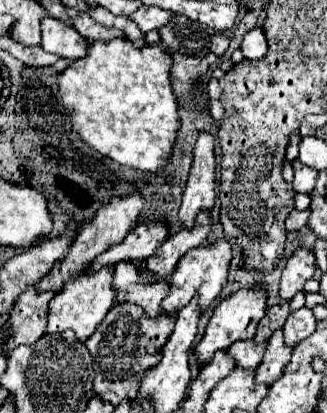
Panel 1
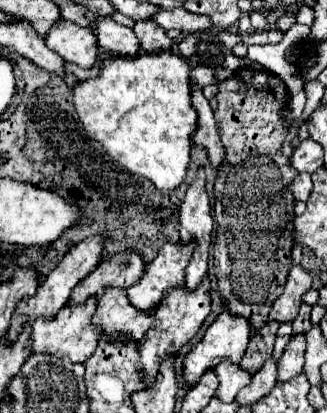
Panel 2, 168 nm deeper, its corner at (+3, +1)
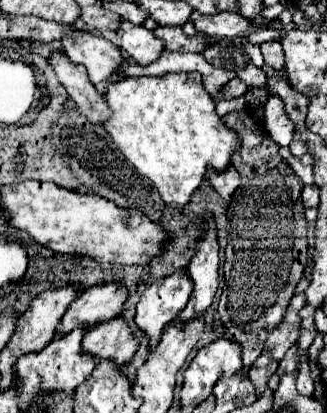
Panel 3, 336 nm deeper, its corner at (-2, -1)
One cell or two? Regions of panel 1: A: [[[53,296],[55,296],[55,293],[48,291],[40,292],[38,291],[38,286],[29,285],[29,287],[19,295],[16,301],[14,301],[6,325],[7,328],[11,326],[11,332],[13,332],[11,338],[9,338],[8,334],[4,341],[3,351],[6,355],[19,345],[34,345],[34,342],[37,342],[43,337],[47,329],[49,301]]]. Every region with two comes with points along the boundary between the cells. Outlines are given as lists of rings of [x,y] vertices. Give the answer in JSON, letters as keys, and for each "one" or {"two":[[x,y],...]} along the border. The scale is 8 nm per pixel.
{"A":"one"}

